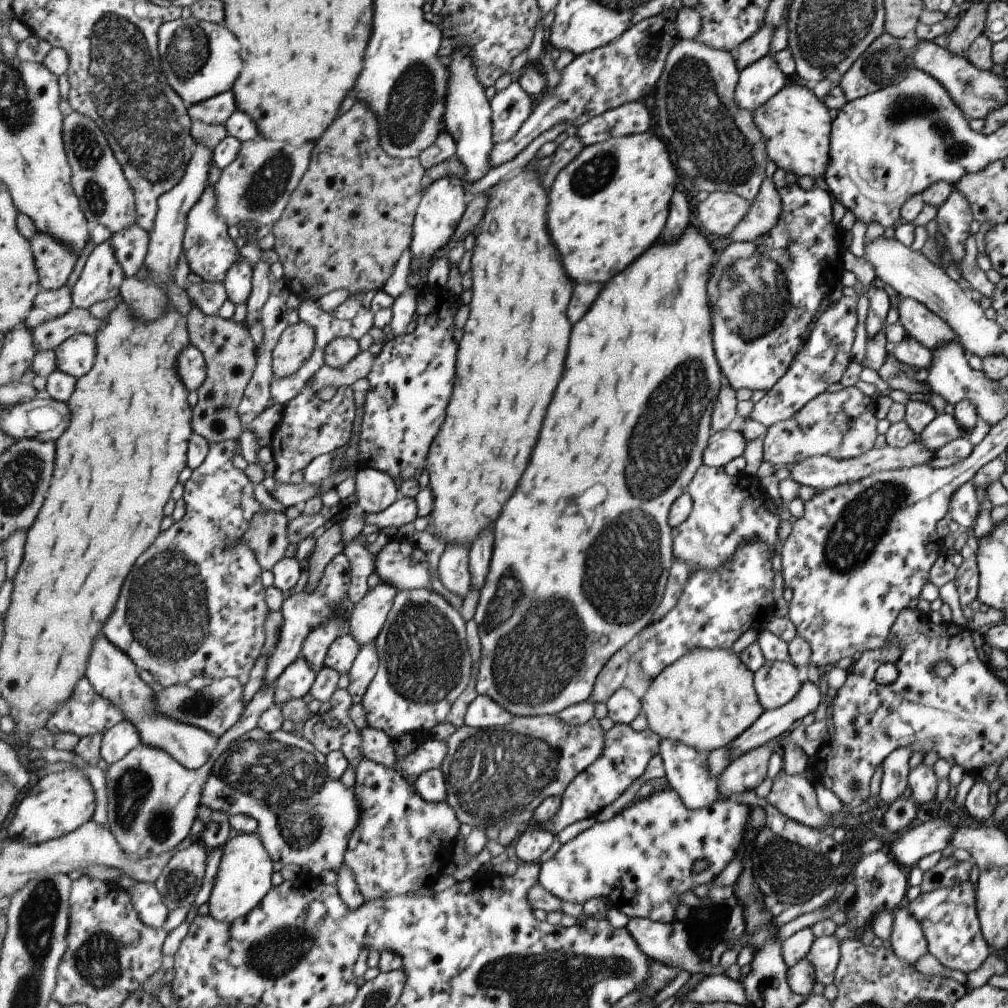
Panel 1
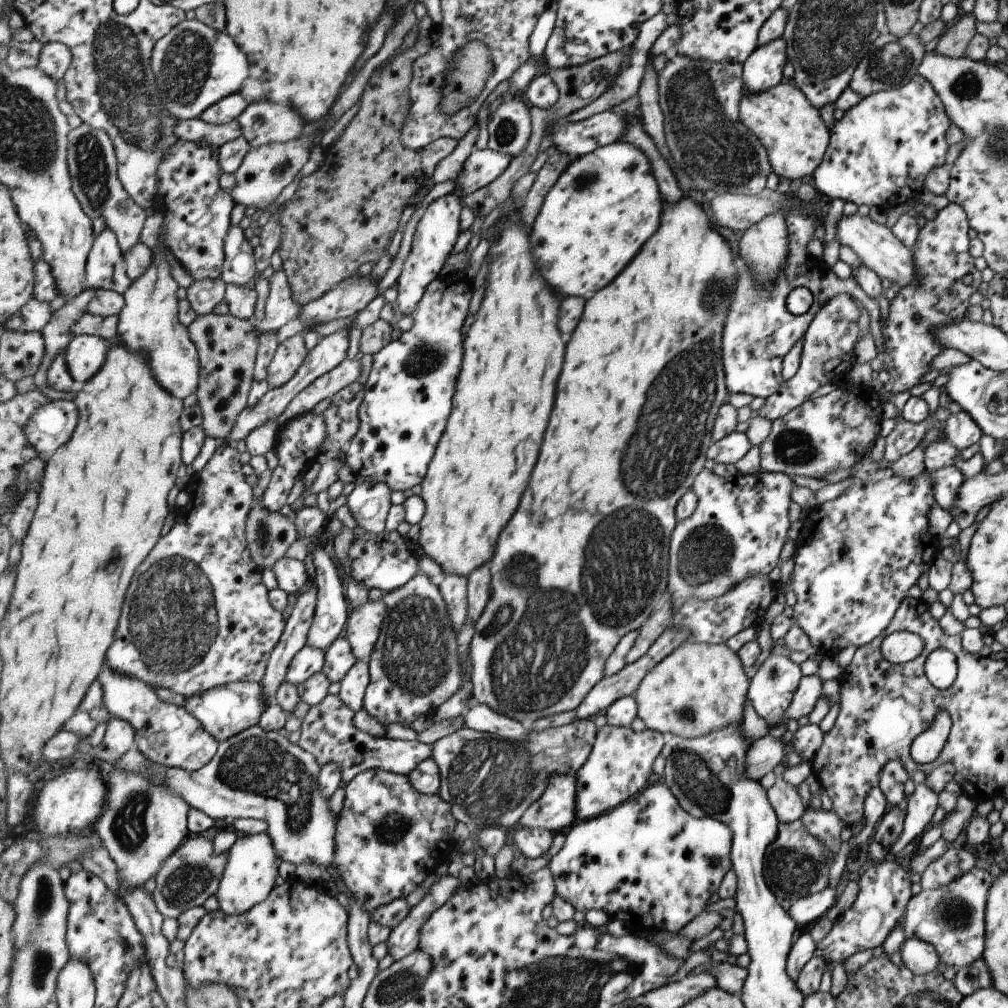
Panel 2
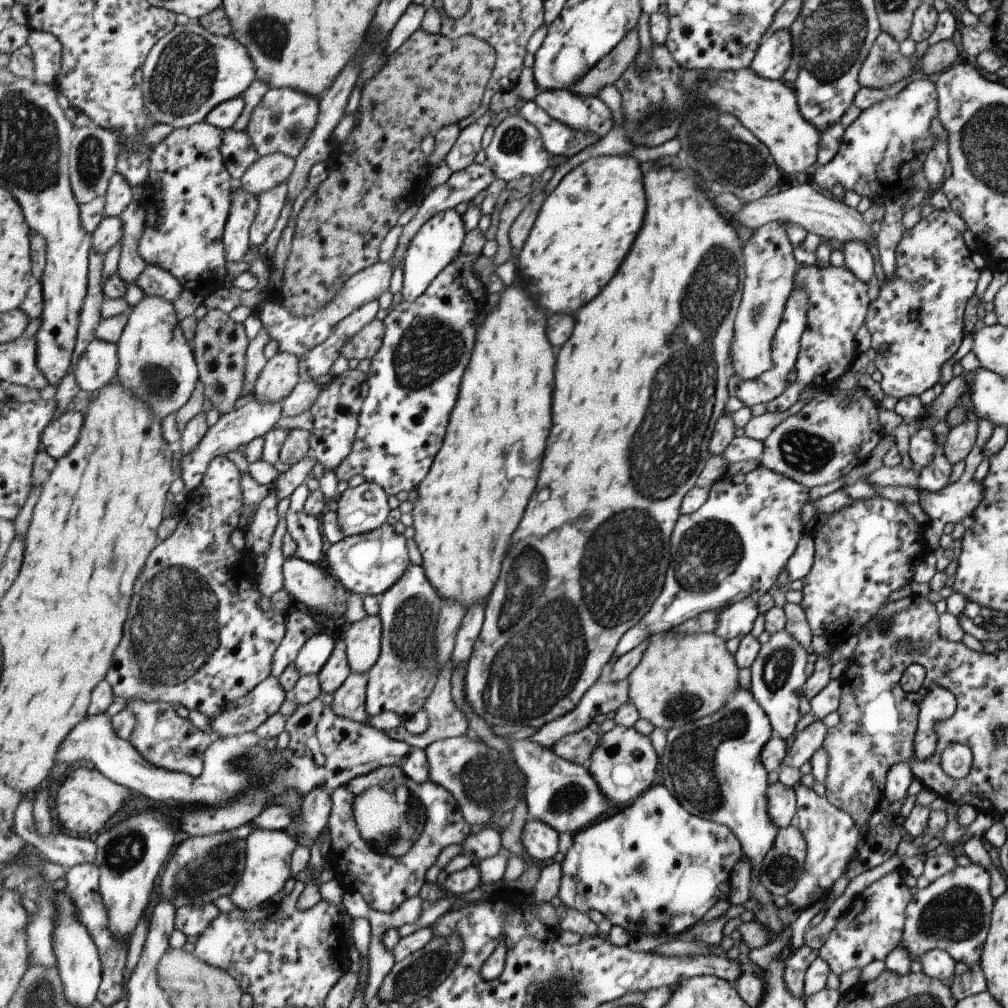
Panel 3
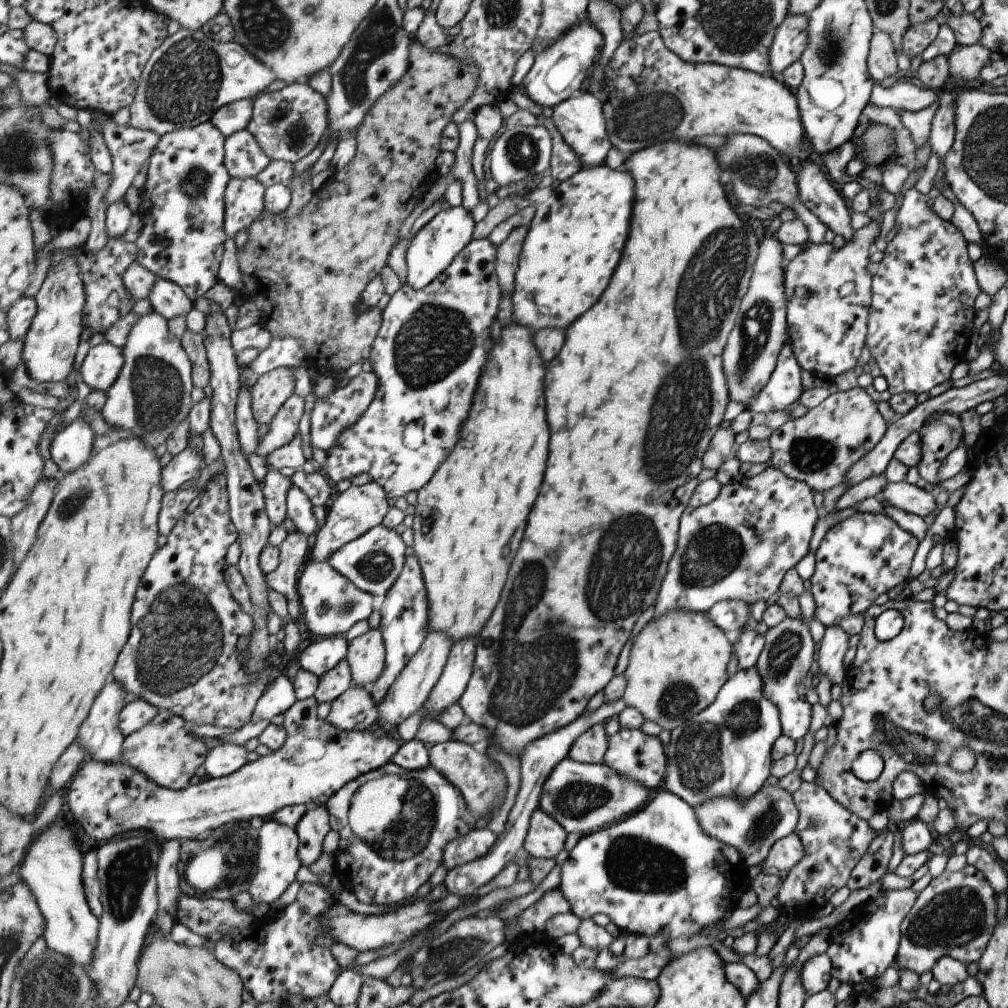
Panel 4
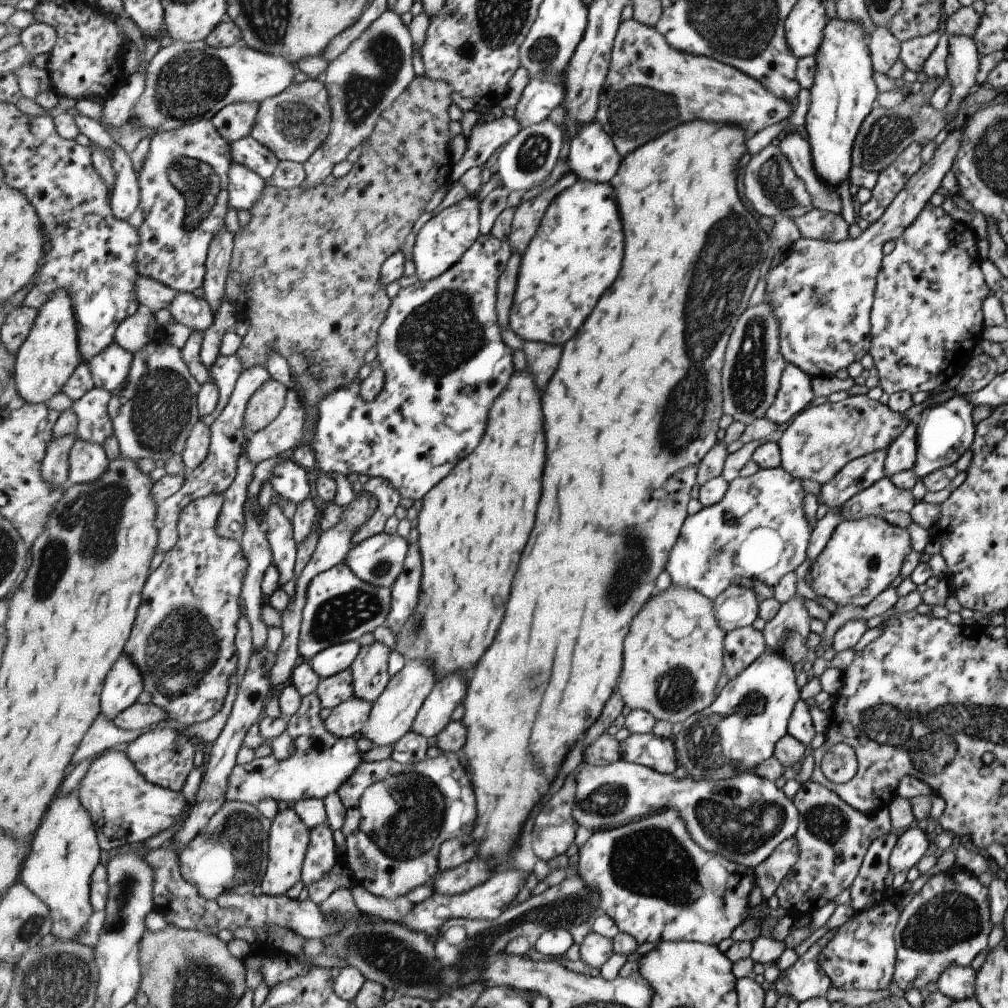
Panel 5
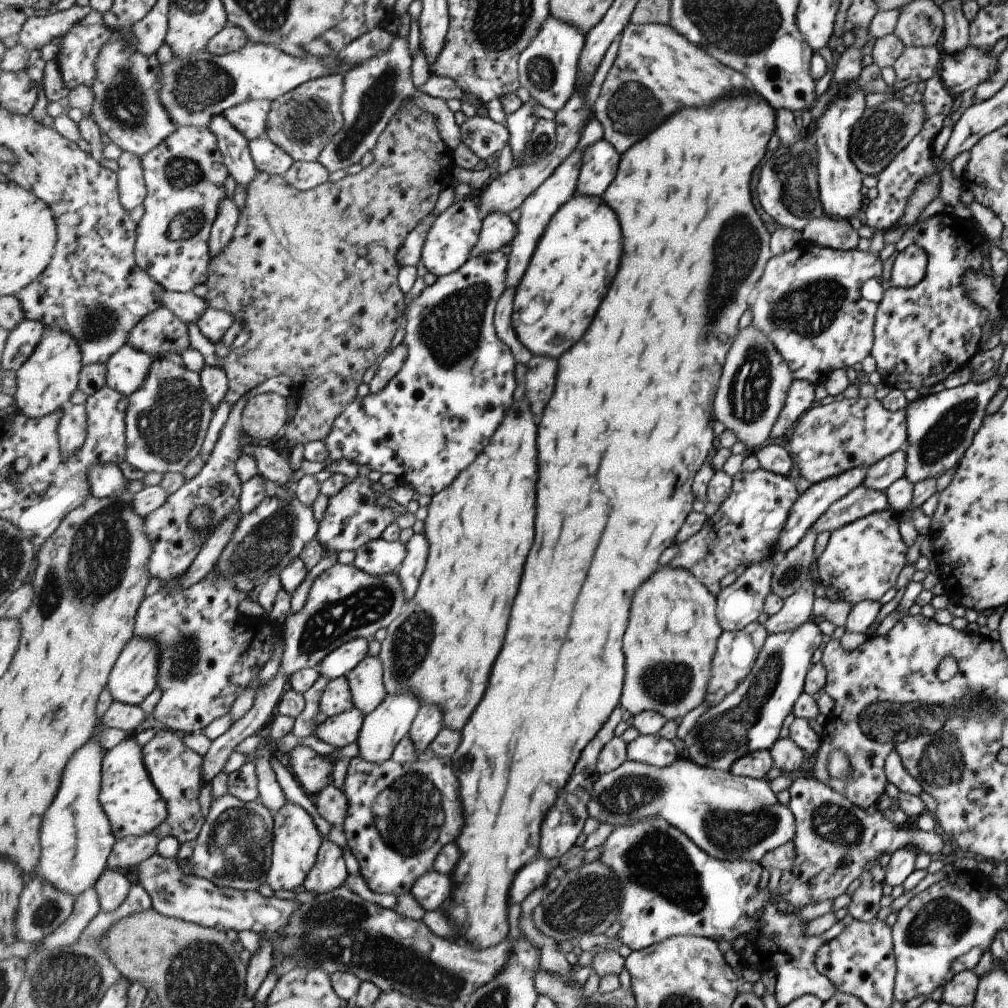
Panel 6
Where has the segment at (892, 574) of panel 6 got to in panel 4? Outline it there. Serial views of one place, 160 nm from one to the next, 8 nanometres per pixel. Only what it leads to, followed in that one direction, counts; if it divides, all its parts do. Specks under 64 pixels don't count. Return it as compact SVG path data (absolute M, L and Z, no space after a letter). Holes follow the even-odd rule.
M855 512L826 529L814 552L814 571L809 579L814 600L814 616L824 626L837 625L839 618L848 614L863 614L879 594L886 593L905 581L918 540L897 526L889 516Z

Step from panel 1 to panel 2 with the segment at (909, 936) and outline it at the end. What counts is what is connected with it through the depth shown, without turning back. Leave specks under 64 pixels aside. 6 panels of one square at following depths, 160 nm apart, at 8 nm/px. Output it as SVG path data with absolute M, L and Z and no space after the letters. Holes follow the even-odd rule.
M907 936L900 946L901 960L913 974L921 975L936 971L940 958L933 946L913 936Z

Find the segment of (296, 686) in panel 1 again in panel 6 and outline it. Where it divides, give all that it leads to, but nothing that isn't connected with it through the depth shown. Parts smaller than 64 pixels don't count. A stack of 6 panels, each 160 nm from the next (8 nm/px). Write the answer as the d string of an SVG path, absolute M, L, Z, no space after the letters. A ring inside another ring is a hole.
M356 638L349 641L347 644L340 646L337 650L334 650L319 666L318 670L321 675L327 675L331 680L338 679L339 677L347 677L348 674L356 669L363 660L369 656L370 639L368 638Z

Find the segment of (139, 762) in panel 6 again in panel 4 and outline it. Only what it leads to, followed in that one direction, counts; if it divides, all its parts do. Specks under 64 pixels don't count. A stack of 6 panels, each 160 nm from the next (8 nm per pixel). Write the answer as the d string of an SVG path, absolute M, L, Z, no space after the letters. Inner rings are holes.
M315 696L298 700L284 716L282 725L288 732L284 746L230 775L207 776L196 785L177 790L159 786L128 762L91 760L75 775L65 800L75 822L99 842L129 830L149 830L159 841L203 841L231 821L271 818L286 806L320 807L348 782L391 761L400 746L378 728L344 731L334 727L327 718L317 716L319 703Z

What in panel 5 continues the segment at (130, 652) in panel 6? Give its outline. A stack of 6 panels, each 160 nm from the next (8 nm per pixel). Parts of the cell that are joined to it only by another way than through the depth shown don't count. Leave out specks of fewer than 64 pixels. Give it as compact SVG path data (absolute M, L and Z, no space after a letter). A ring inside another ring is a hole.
M127 654L121 656L113 674L108 674L102 694L102 712L113 719L133 706L145 690L144 674L138 664Z

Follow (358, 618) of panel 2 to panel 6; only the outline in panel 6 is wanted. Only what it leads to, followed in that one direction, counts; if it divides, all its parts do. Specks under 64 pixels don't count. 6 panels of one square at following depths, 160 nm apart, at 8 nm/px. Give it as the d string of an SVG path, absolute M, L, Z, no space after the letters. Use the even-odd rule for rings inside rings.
M369 655L347 676L352 687L355 708L366 715L372 713L389 695L384 670L384 662L380 657Z

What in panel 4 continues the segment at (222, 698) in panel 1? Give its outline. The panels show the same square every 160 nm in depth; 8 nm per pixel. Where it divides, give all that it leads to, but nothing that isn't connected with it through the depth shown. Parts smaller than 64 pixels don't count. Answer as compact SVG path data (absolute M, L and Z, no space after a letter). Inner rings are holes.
M289 676L277 677L258 700L253 721L273 720L279 714L286 714L298 701L296 687Z

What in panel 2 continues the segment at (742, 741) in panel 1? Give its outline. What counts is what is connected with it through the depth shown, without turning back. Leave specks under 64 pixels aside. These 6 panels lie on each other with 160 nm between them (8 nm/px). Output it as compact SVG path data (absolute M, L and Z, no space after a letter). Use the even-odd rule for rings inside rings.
M817 675L802 676L794 690L792 701L784 714L784 722L789 718L796 720L800 716L808 715L821 695L822 680Z

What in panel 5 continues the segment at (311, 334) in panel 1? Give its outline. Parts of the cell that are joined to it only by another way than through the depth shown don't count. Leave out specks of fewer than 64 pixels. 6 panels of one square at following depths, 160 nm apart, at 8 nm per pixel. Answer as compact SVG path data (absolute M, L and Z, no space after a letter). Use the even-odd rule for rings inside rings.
M268 379L249 401L244 425L250 438L265 430L281 414L288 398L288 389L281 382Z

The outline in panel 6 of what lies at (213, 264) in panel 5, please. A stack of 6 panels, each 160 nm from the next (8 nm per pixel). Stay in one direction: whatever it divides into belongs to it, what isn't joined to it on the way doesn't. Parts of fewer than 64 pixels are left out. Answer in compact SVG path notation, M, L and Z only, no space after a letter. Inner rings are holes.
M226 198L220 206L220 212L212 228L210 249L213 256L217 256L227 248L228 242L232 239L240 219L240 208L237 208L235 200Z

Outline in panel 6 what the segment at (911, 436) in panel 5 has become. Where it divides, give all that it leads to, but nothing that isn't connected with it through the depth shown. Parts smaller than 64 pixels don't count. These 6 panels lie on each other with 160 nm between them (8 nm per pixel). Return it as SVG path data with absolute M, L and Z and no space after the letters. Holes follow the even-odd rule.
M901 447L868 466L864 470L864 477L860 485L868 489L884 492L892 482L903 477L904 464L905 455L903 447Z

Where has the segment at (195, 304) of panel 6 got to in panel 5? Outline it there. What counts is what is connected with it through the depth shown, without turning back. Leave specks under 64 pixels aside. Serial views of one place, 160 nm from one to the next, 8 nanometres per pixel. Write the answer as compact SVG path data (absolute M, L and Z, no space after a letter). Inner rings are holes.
M140 276L136 284L136 293L143 309L156 313L169 309L176 296L179 296L180 291L157 279Z

